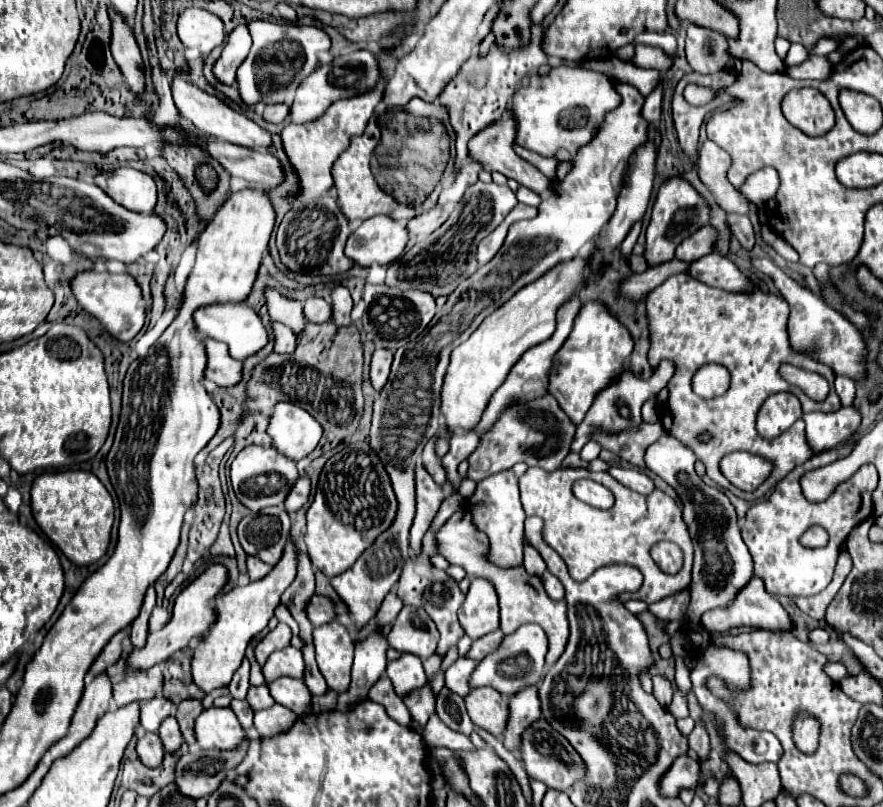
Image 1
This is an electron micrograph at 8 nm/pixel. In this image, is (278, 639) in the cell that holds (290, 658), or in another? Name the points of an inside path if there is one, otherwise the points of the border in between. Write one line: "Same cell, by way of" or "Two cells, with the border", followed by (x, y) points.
Two cells, with the border (261, 666), (264, 666), (266, 664), (268, 657), (270, 657), (272, 653), (275, 653), (280, 649), (285, 649), (286, 647), (291, 646)

